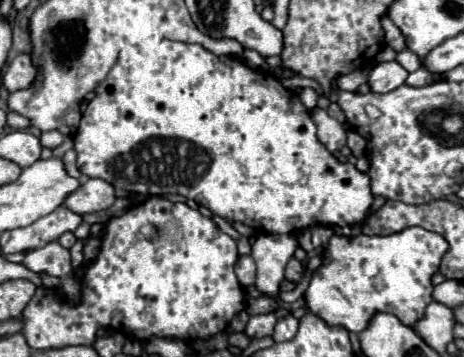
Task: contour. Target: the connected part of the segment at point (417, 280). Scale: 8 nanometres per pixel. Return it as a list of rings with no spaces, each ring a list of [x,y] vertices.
[[[418,226],[406,228],[390,236],[364,236],[364,234],[354,238],[332,236],[330,254],[326,246],[322,266],[312,274],[310,284],[304,292],[306,308],[312,314],[320,316],[326,324],[342,326],[350,332],[362,332],[362,328],[366,328],[374,312],[390,312],[398,316],[406,326],[414,326],[414,322],[422,318],[424,308],[432,302],[432,274],[438,270],[446,250],[448,250],[448,242],[440,234],[428,232]]]

